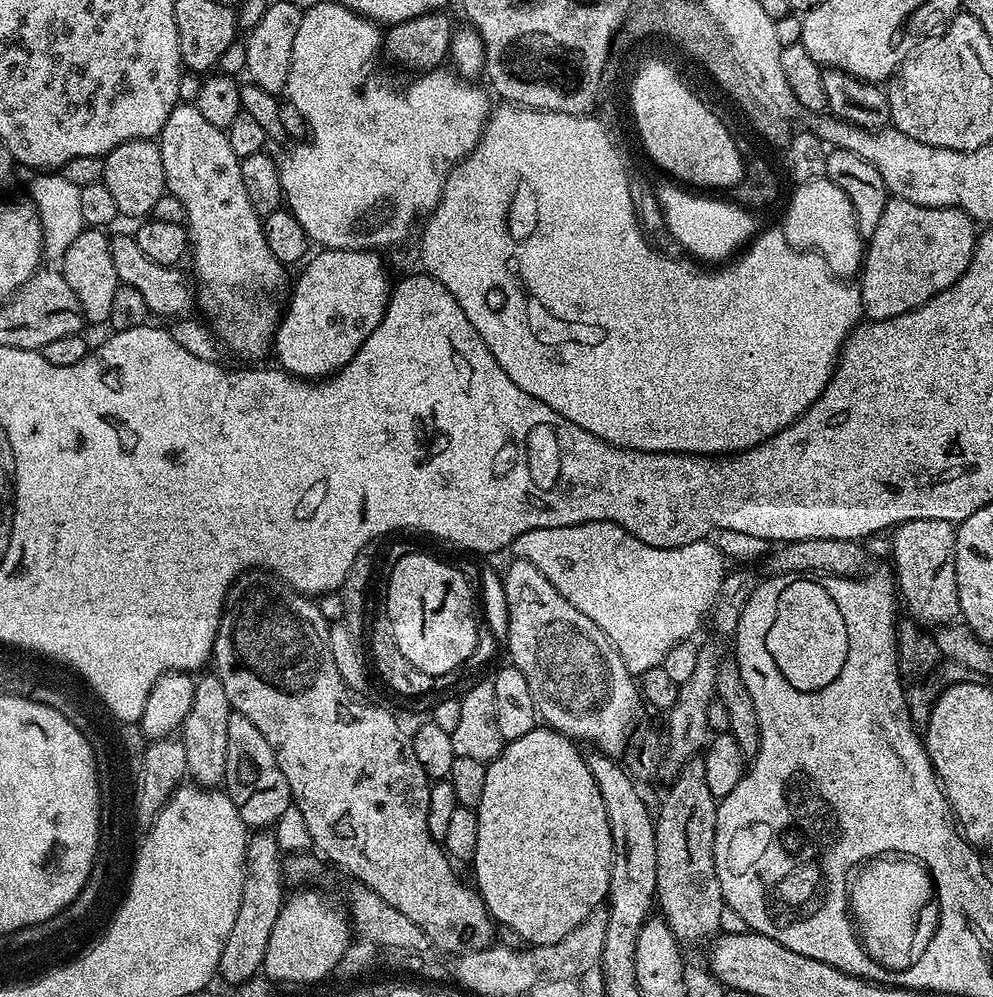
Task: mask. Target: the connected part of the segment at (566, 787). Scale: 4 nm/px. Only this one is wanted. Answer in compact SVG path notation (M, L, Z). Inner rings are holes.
M537 726L530 734L522 734L522 738L505 743L503 752L488 764L486 770L486 786L482 786L482 802L475 808L478 818L478 850L470 861L476 867L474 887L480 893L488 908L488 915L497 925L505 924L512 932L517 932L529 945L553 944L564 937L566 932L574 930L594 911L605 903L608 895L608 883L612 873L612 831L606 814L606 806L602 794L598 794L598 786L594 782L594 774L588 771L588 761L584 754L576 749L577 745L563 732L547 726Z

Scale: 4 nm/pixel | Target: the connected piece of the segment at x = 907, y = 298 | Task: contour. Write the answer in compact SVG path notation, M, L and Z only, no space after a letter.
M892 196L878 218L878 226L867 241L862 271L858 276L860 306L868 320L885 320L906 314L949 288L970 266L976 248L977 225L961 208L931 208Z

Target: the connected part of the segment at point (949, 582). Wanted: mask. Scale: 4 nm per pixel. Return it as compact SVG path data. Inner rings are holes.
M938 518L911 520L899 525L894 535L896 535L892 540L892 560L896 563L894 580L903 603L904 600L908 603L907 615L919 625L932 630L953 623L960 616L956 577L956 528L953 521Z

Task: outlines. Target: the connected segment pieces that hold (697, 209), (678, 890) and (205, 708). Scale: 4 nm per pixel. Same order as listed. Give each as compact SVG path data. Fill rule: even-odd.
M673 185L657 189L656 204L663 212L664 222L673 238L692 255L716 264L725 261L722 259L726 257L733 257L757 235L755 215L745 207L730 200L704 198L705 195Z
M703 759L688 760L674 781L664 805L654 816L656 825L656 899L659 915L685 945L696 944L703 936L715 937L721 931L722 910L726 907L722 886L714 866L717 797L706 790ZM684 788L698 788L687 792Z
M214 674L199 677L194 690L194 702L190 714L184 720L182 743L186 750L188 776L205 790L216 790L223 785L226 774L226 722L232 713L232 703L222 690L222 682Z

